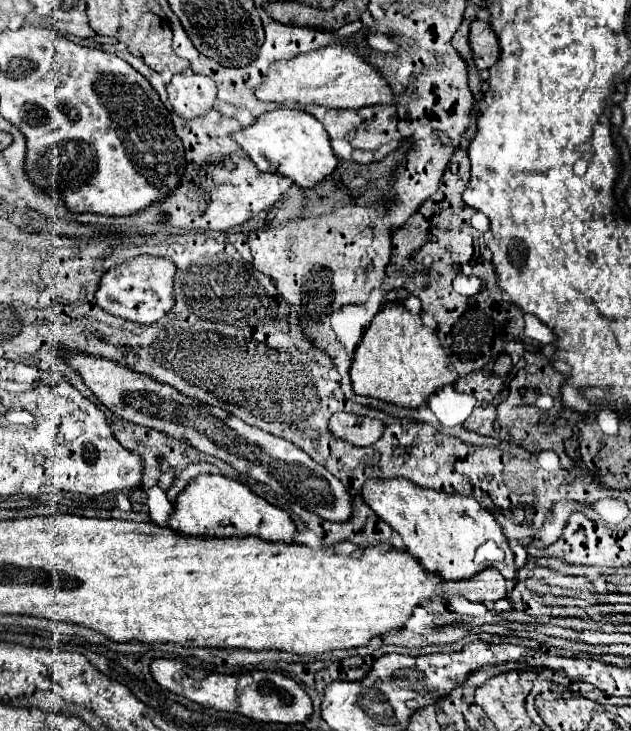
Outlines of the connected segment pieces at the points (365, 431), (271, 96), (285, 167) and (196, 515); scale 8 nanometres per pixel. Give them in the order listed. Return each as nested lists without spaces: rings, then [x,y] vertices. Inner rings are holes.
[[[333,414],[329,420],[329,432],[335,438],[347,440],[353,446],[371,446],[383,434],[383,422],[363,418],[357,414]]]
[[[329,44],[325,48],[299,54],[293,60],[281,60],[269,66],[265,82],[255,90],[255,98],[263,102],[301,102],[327,108],[365,108],[375,104],[391,104],[393,90],[385,78],[367,62],[367,58],[351,46]]]
[[[277,108],[265,112],[249,128],[235,132],[233,140],[249,154],[249,158],[261,172],[275,172],[279,176],[287,176],[301,188],[317,186],[339,166],[339,158],[329,144],[329,134],[325,126],[313,114],[303,110]]]
[[[203,474],[179,494],[175,502],[175,514],[171,516],[171,528],[179,534],[189,534],[195,538],[257,536],[265,542],[283,544],[293,544],[297,534],[297,526],[287,512],[259,498],[247,486],[219,474]]]

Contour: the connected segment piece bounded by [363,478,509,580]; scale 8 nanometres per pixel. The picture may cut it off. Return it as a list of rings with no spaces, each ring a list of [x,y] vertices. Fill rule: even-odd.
[[[407,478],[367,482],[363,494],[365,502],[369,502],[377,516],[403,538],[407,552],[421,562],[425,572],[437,574],[443,580],[465,580],[477,574],[479,566],[473,562],[475,550],[487,540],[497,542],[501,550],[509,548],[507,538],[493,514],[477,506],[475,498],[425,490],[409,484]]]

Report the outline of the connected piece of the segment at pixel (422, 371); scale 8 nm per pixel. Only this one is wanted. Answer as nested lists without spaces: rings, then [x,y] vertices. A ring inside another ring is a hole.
[[[389,302],[377,312],[355,350],[349,374],[355,394],[379,398],[399,408],[419,408],[441,386],[455,384],[459,378],[439,344],[437,332],[427,328],[421,316],[411,314],[401,302]]]

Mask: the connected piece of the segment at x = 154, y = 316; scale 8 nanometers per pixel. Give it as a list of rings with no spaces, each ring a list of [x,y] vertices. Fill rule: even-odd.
[[[137,256],[105,274],[95,300],[99,308],[113,316],[131,320],[135,324],[153,324],[173,308],[173,274],[173,264],[165,262],[165,258]]]

